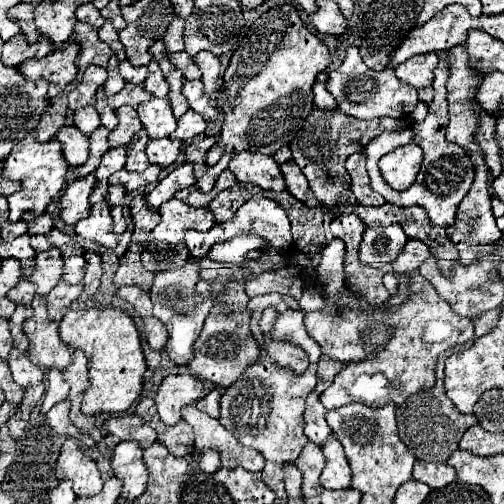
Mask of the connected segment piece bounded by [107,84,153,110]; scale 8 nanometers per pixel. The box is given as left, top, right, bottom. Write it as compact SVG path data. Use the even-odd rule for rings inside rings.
M125 84L125 88L121 90L121 92L117 92L115 96L109 96L109 106L115 110L115 108L119 108L119 106L123 106L123 104L131 104L131 106L137 106L137 104L141 104L141 102L147 102L147 100L151 100L153 96L143 88L143 84Z

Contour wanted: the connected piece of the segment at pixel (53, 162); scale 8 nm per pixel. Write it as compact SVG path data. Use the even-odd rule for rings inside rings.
M31 132L27 138L15 142L11 154L5 160L3 176L11 180L21 180L23 188L15 194L11 194L9 200L9 220L17 222L25 210L33 210L35 214L41 214L47 210L51 200L59 194L59 190L65 184L69 164L63 160L63 146L57 140L49 140L45 144L35 140L35 132Z

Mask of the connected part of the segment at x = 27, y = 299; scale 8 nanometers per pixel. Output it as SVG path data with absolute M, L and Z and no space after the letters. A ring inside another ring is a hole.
M23 276L19 280L19 284L7 292L9 300L13 300L17 304L27 304L27 306L31 304L33 296L35 296L35 284L31 284L31 280L27 276Z

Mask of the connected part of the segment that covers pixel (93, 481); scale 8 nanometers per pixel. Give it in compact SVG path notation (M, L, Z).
M67 438L63 442L55 474L59 480L73 480L73 490L77 496L93 496L103 488L99 468L93 458L89 458L77 440Z

